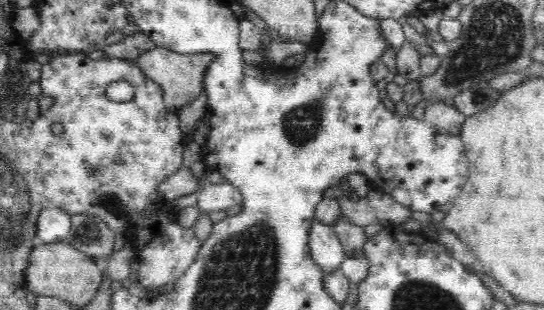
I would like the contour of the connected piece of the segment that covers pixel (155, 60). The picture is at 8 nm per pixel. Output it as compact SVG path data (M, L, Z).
M154 47L147 50L134 63L142 70L146 77L152 79L162 89L164 106L170 113L178 113L183 106L188 106L198 98L204 88L204 76L209 67L215 63L214 53L178 54L166 47Z

